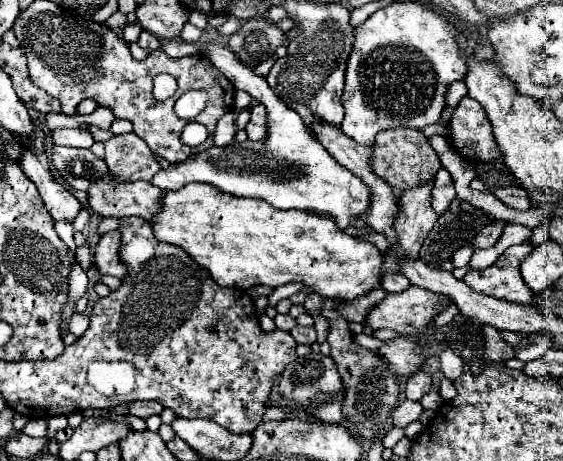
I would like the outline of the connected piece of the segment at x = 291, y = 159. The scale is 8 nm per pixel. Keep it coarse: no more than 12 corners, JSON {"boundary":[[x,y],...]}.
{"boundary":[[223,43],[201,51],[265,105],[261,141],[213,145],[151,183],[215,185],[277,209],[333,215],[371,207],[265,77]]}

